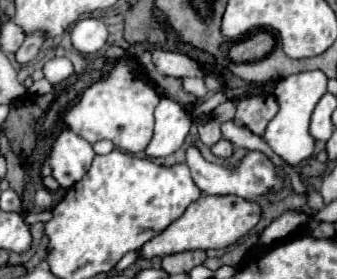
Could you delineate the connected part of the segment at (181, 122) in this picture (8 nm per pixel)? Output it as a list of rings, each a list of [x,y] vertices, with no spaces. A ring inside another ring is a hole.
[[[161,98],[155,108],[155,134],[145,148],[145,154],[149,158],[161,158],[177,152],[183,146],[189,128],[191,118],[183,106],[171,98]]]

